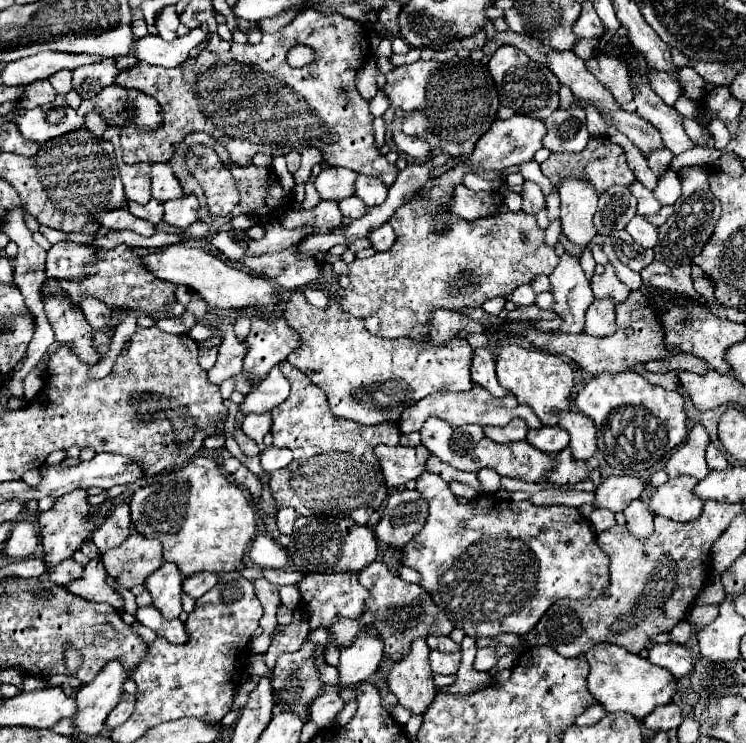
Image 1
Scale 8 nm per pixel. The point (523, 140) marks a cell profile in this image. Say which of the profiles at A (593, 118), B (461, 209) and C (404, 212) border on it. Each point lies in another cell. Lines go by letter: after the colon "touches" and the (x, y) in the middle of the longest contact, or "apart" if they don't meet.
A: apart
B: touches (451, 194)
C: touches (431, 199)

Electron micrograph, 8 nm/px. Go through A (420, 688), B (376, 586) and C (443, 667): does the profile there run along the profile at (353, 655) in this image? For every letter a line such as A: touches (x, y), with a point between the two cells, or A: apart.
A: touches (379, 663)
B: touches (372, 633)
C: apart

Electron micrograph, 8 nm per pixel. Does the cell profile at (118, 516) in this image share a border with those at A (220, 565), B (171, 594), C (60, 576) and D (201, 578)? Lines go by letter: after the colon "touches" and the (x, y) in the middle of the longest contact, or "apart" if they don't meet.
A: touches (130, 516)
B: apart
C: apart
D: apart

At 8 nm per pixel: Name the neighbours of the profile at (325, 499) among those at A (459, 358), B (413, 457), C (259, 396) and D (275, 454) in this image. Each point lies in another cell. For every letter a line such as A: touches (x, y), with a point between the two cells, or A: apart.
A: touches (327, 400)
B: touches (379, 463)
C: touches (289, 387)
D: touches (287, 463)

